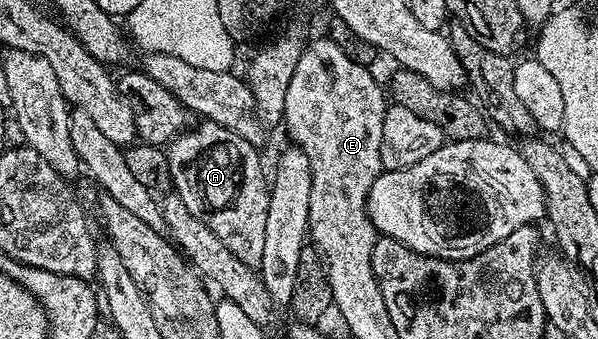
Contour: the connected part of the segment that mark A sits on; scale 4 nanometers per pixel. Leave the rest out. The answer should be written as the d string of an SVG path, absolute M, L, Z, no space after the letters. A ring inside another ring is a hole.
M205 120L197 129L186 130L168 145L172 191L183 198L183 206L215 232L215 238L245 264L260 265L263 237L267 230L269 184L261 169L258 149L214 120Z

